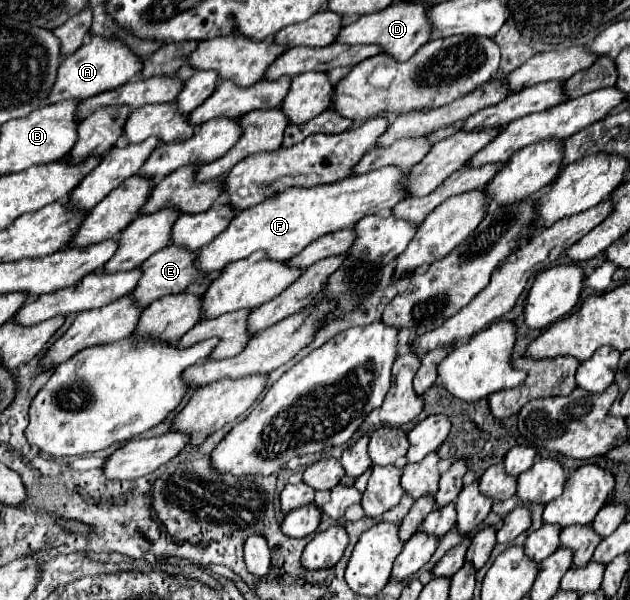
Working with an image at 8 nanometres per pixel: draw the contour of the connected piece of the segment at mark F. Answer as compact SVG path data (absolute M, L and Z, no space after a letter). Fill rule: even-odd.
M385 167L367 175L347 177L339 183L289 187L285 191L279 191L273 197L261 201L259 205L237 211L229 227L219 233L209 245L199 249L195 263L203 273L213 273L221 271L227 263L249 257L255 251L263 251L271 261L283 263L321 235L353 227L361 217L389 211L395 203L403 199L403 177L405 173L401 169Z

